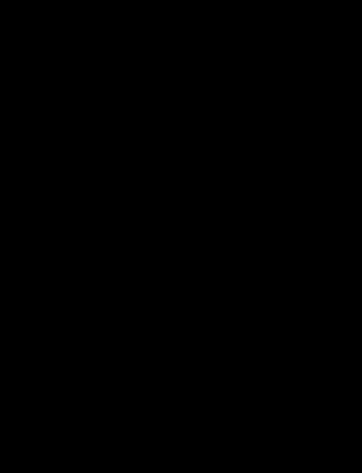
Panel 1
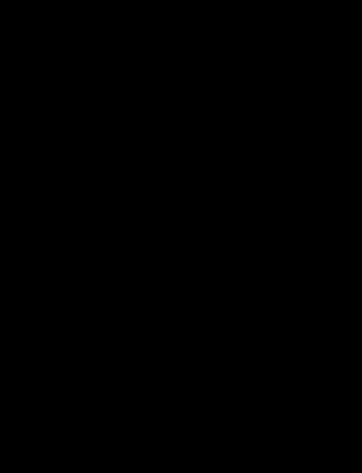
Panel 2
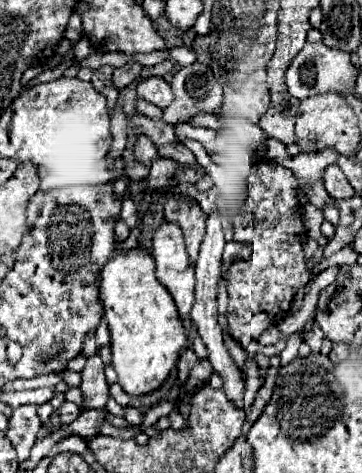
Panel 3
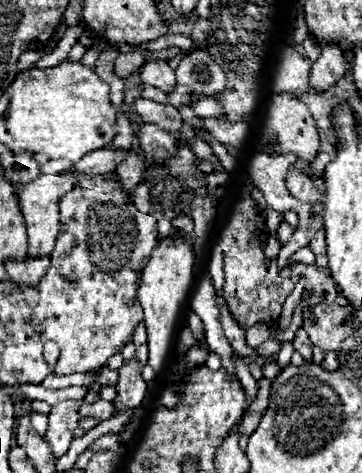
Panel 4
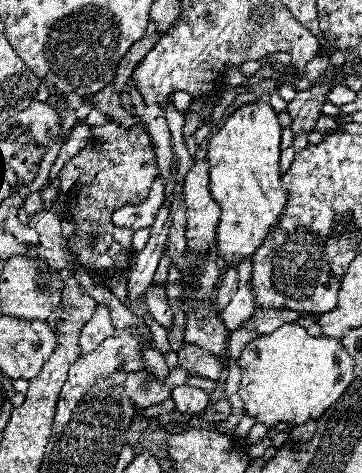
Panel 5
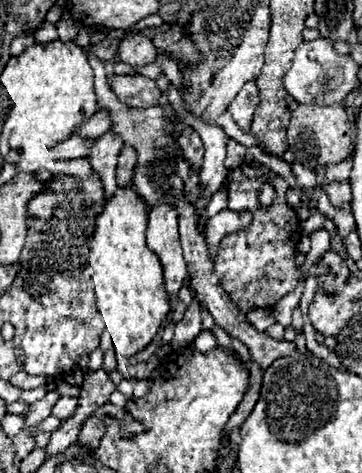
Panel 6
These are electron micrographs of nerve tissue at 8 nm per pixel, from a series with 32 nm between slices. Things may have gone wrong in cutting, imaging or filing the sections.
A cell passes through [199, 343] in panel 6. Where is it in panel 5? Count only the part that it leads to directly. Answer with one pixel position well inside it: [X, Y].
[182, 100]

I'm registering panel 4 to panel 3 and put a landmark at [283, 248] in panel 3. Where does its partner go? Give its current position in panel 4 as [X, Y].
[244, 249]

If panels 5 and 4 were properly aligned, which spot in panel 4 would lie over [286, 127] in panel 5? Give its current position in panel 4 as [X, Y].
[143, 367]

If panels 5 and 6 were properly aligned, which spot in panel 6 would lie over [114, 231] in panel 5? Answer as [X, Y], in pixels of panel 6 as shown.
[247, 205]

